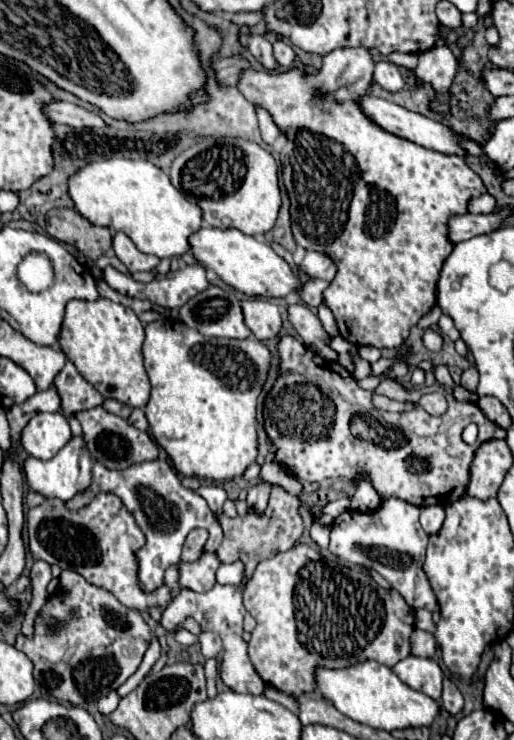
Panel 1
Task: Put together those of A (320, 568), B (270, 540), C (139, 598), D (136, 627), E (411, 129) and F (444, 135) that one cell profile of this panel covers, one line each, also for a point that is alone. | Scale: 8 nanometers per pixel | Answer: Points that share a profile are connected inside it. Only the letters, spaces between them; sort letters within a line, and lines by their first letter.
A
B
C
D
E F

